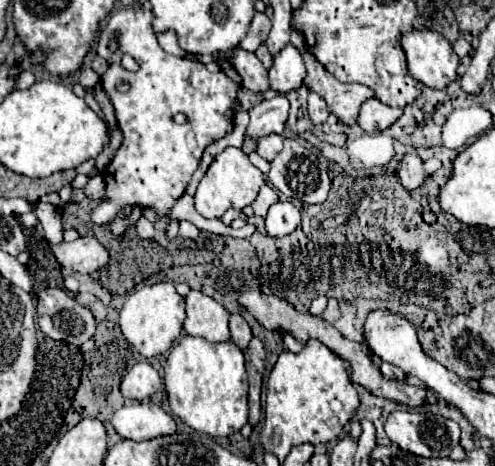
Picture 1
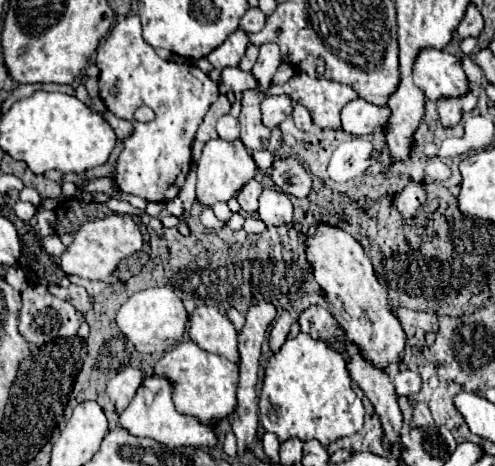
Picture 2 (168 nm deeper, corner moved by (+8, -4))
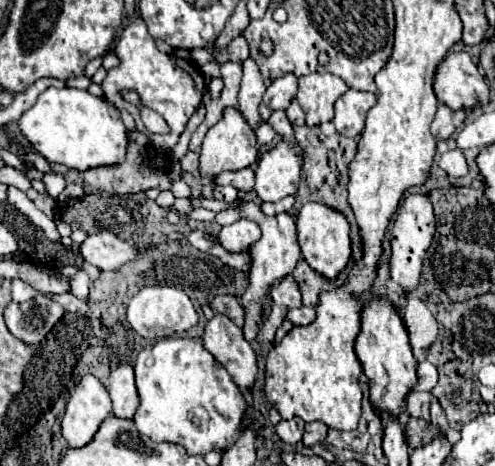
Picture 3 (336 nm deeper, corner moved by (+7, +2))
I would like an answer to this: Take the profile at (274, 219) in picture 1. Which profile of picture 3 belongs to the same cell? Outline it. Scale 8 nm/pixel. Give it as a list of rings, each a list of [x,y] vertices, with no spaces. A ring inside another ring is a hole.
[[[281,140],[275,148],[261,154],[255,170],[255,192],[263,202],[277,202],[289,194],[295,194],[301,182],[301,168],[305,160],[305,150],[295,140]]]

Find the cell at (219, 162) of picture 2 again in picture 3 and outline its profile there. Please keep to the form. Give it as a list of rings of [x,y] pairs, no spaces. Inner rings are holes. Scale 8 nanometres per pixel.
[[[225,108],[221,120],[215,126],[211,126],[209,132],[205,134],[201,148],[201,164],[199,164],[201,176],[215,178],[225,170],[243,170],[253,162],[257,162],[257,158],[259,158],[259,150],[257,150],[257,138],[253,128],[237,108]]]

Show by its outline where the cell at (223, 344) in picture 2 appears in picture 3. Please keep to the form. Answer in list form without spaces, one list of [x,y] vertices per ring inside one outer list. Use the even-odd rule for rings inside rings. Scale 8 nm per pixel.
[[[215,314],[215,318],[205,326],[203,344],[229,370],[233,382],[237,382],[241,390],[253,386],[257,376],[257,358],[241,328],[223,314]]]

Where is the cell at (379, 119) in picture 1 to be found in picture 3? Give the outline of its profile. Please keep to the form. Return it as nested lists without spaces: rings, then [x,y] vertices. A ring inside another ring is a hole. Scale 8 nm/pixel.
[[[347,90],[343,96],[339,96],[333,118],[337,132],[343,136],[357,136],[365,126],[365,116],[373,102],[377,102],[377,98],[371,92]]]

